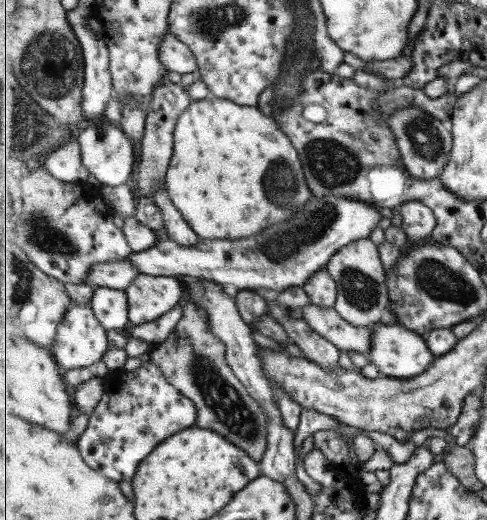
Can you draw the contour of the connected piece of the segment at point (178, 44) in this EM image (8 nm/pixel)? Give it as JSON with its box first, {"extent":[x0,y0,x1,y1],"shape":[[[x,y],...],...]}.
{"extent":[161,32,199,75],"shape":[[[171,32],[162,40],[161,59],[167,70],[180,75],[195,72],[199,68],[193,51],[187,44],[181,42],[175,33]]]}

